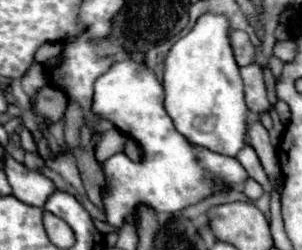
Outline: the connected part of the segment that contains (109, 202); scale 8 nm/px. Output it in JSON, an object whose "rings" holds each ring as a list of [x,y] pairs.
{"rings":[[[124,59],[124,61],[112,63],[112,67],[106,73],[102,73],[94,83],[92,113],[98,119],[114,123],[124,135],[128,135],[130,139],[134,139],[142,147],[140,163],[134,163],[132,159],[128,159],[122,153],[112,155],[104,163],[106,187],[110,189],[110,193],[108,193],[108,197],[102,197],[102,201],[104,201],[104,209],[106,209],[106,221],[116,229],[122,229],[124,217],[128,213],[132,213],[138,203],[150,205],[152,209],[156,209],[156,213],[178,213],[184,207],[194,205],[194,203],[202,201],[204,197],[220,191],[220,187],[214,183],[214,179],[222,179],[226,185],[240,185],[240,183],[244,183],[248,179],[248,175],[246,175],[244,167],[238,163],[238,159],[224,157],[224,155],[218,155],[218,153],[212,153],[212,151],[206,151],[206,149],[194,149],[174,129],[174,123],[172,123],[172,119],[168,117],[168,113],[164,109],[162,83],[158,81],[156,73],[146,63],[140,63],[140,61],[134,61],[134,59]]]}

